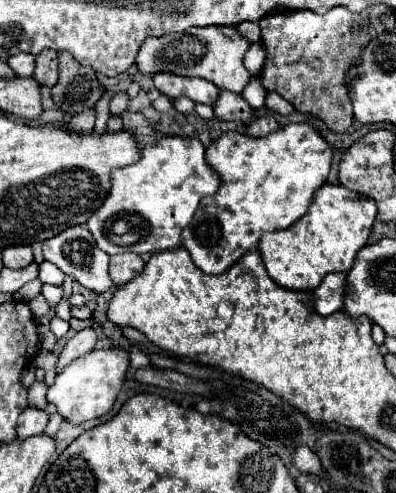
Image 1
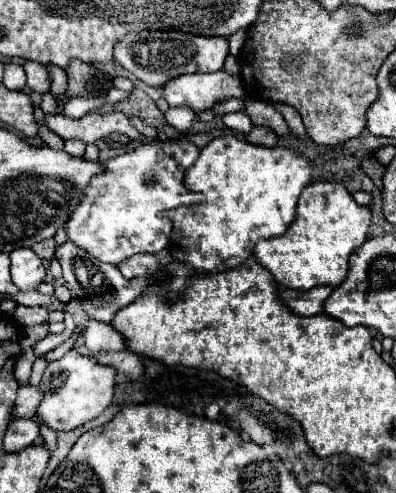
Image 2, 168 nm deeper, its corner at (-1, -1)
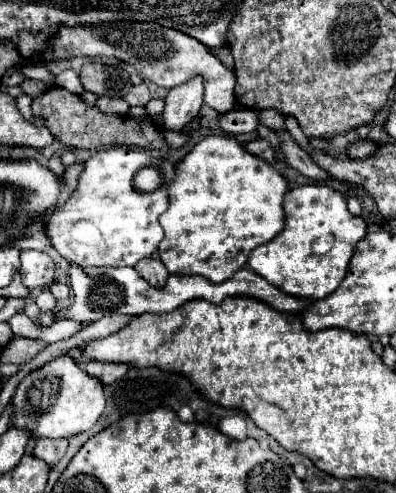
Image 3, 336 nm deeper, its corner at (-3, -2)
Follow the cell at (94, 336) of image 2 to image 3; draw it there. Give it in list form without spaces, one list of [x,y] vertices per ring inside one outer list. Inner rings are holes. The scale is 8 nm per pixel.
[[[21,251],[21,277],[29,289],[45,287],[53,281],[55,263],[47,253]]]

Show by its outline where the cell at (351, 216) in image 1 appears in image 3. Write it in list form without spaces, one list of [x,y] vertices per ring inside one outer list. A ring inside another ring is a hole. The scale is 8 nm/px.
[[[303,185],[287,191],[283,197],[283,213],[285,213],[283,231],[269,243],[263,243],[255,247],[255,251],[251,251],[247,261],[249,269],[261,275],[263,279],[267,279],[271,285],[285,291],[287,295],[295,295],[297,299],[313,299],[313,301],[323,299],[329,293],[333,293],[343,281],[353,249],[357,241],[365,237],[367,225],[361,217],[353,217],[347,209],[347,199],[339,191],[327,185]]]

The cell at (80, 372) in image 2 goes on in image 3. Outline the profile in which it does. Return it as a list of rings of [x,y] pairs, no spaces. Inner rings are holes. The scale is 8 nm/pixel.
[[[61,355],[25,377],[17,385],[17,391],[11,397],[11,405],[15,407],[11,415],[11,427],[25,429],[35,439],[69,439],[73,435],[89,431],[97,423],[105,409],[105,393],[99,379],[81,371],[69,355]]]

